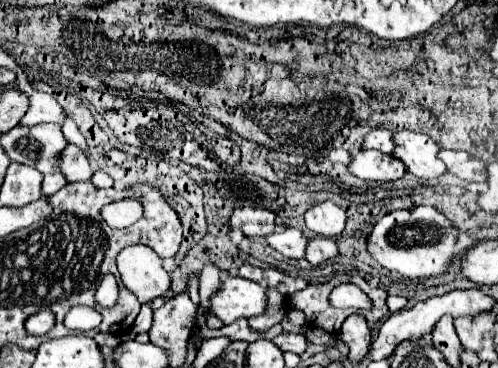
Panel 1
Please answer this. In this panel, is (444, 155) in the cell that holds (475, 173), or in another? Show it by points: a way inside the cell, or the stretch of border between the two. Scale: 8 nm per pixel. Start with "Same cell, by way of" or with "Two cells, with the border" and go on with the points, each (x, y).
Same cell, by way of (459, 167)

